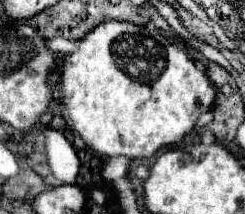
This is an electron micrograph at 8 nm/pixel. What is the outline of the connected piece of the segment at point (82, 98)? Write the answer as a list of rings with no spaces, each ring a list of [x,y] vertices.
[[[103,21],[101,25],[97,25],[93,31],[89,31],[87,35],[83,35],[79,41],[77,41],[77,49],[73,53],[69,53],[61,65],[57,67],[59,71],[59,85],[61,85],[61,95],[59,95],[59,101],[63,105],[63,119],[67,121],[67,127],[73,129],[73,133],[77,133],[85,145],[95,151],[99,157],[107,157],[107,155],[125,155],[127,159],[147,159],[151,155],[155,155],[163,145],[173,145],[173,143],[179,143],[193,127],[195,127],[195,121],[201,113],[205,111],[211,111],[213,107],[213,97],[215,97],[215,89],[211,85],[211,81],[205,77],[205,71],[201,71],[195,61],[187,55],[187,51],[175,43],[169,43],[165,41],[165,35],[159,33],[159,29],[151,23],[147,25],[135,25],[135,23],[123,23],[123,21]]]

